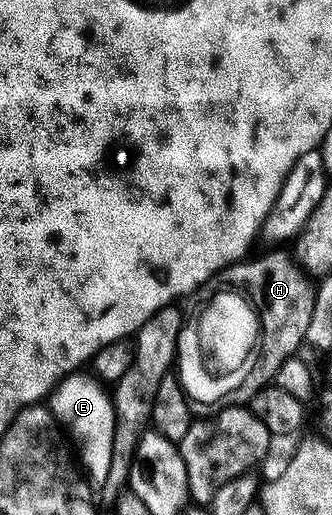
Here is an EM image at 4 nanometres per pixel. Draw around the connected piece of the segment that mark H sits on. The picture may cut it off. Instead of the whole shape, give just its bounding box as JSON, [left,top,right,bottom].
[221,252,316,402]

